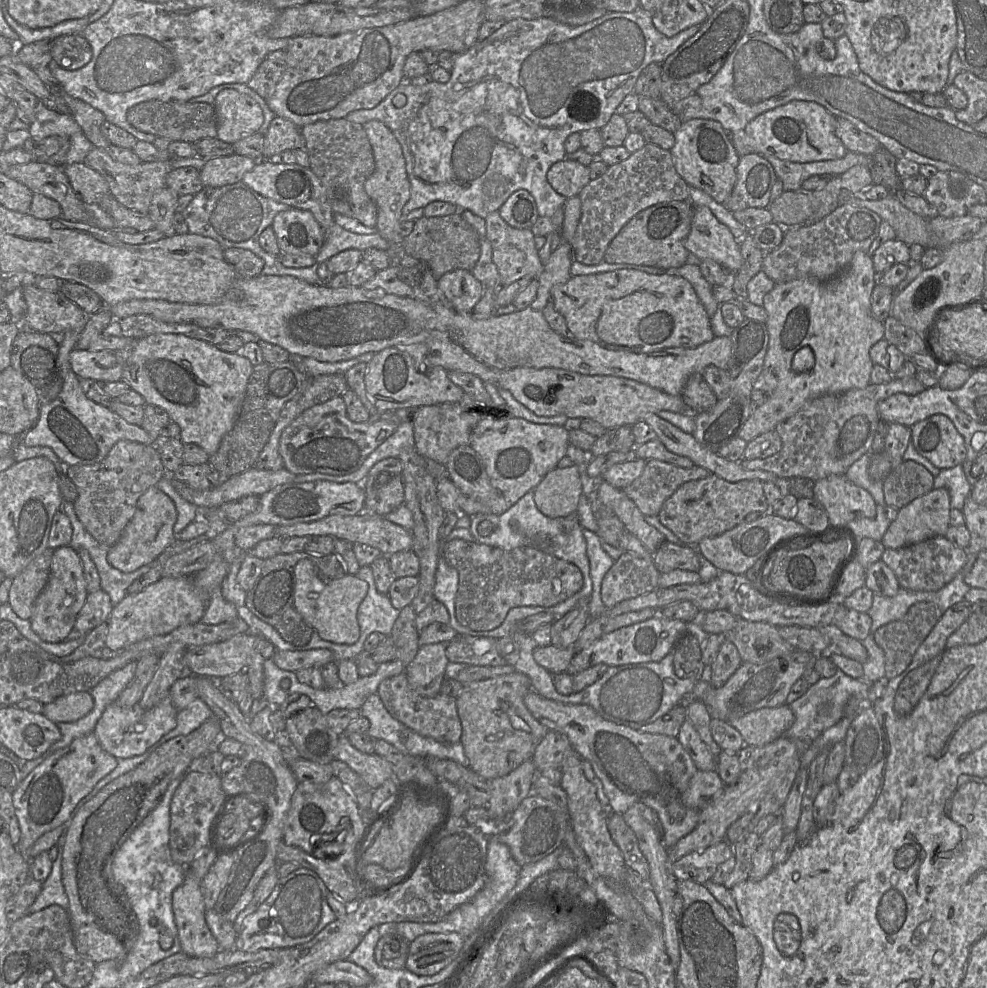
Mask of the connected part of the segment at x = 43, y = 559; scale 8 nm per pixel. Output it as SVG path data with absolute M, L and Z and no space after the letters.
M46 548L12 579L9 604L21 619L29 620L32 615L34 602L48 581L53 553L54 549Z

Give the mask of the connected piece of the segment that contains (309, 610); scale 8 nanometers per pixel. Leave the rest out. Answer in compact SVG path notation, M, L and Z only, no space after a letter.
M302 559L296 564L295 608L323 640L348 645L357 642L360 636L357 611L367 591L367 582L357 575L347 573L341 578L324 581L319 577L315 565L309 559Z

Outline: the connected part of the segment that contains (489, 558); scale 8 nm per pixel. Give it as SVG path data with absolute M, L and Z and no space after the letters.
M452 539L441 542L441 557L459 574L455 598L456 617L463 626L476 631L492 630L500 626L508 611L514 607L557 605L576 594L583 586L583 576L577 566L532 547L503 550L475 541Z

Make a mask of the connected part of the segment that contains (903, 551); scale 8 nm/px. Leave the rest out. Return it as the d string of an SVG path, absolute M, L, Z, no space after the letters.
M937 536L898 549L885 549L881 560L895 573L901 588L912 591L938 591L949 584L967 562L967 550Z

